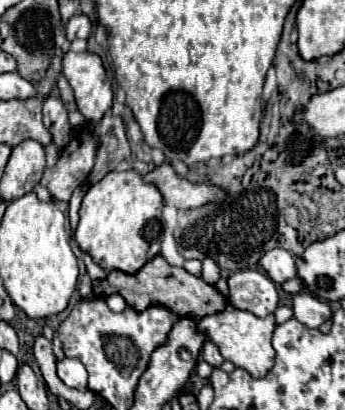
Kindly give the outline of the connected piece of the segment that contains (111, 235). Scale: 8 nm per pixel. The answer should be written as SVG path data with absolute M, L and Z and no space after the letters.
M136 170L108 172L100 182L90 186L82 200L76 242L104 270L136 274L160 252L164 232L164 222L160 222L160 216L162 194L156 186L142 182L142 176Z

